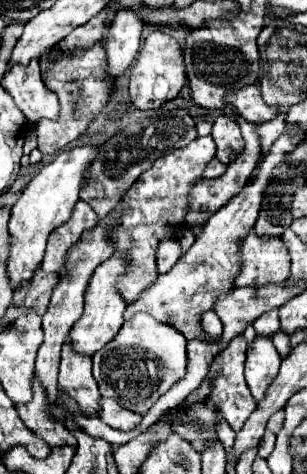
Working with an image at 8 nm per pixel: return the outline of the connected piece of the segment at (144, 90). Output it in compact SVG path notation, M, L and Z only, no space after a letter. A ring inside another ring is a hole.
M151 32L141 50L139 56L133 62L131 76L129 76L129 96L139 110L151 110L159 108L165 102L171 102L179 96L181 88L185 86L185 72L183 72L183 56L181 56L181 46L177 40L165 32Z

